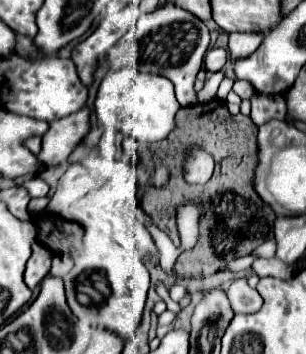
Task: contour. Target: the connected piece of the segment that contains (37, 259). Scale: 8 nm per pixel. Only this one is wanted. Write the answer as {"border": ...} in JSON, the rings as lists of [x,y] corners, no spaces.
{"border":[[[35,241],[33,253],[31,253],[31,257],[27,261],[27,269],[25,269],[25,283],[31,289],[35,289],[45,279],[45,275],[51,269],[51,259],[53,259],[53,253],[45,245]]]}

